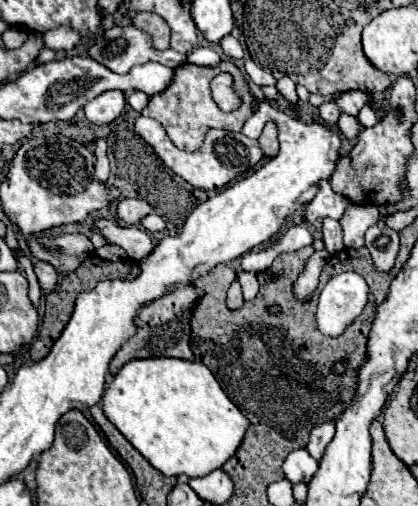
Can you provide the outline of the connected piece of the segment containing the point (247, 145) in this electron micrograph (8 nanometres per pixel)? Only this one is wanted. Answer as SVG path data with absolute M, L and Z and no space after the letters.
M140 116L136 120L136 134L140 138L144 138L160 156L160 160L178 176L182 176L188 184L192 184L194 188L200 190L214 190L214 188L224 188L228 182L232 182L234 178L246 174L250 168L254 168L262 158L264 152L258 144L258 140L250 140L248 136L244 136L242 132L230 132L230 130L210 130L206 134L206 140L202 144L202 148L198 148L196 152L182 152L178 150L170 138L166 136L162 124L158 124L154 118L146 118Z

